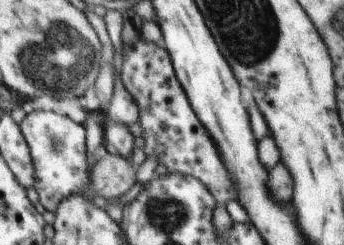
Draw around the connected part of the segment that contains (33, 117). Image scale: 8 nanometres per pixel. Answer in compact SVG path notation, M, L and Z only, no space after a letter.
M30 110L18 126L29 146L33 162L33 188L39 194L39 202L45 210L55 213L65 198L73 194L81 194L89 198L91 204L106 211L108 201L90 191L86 129L83 125L55 112Z

